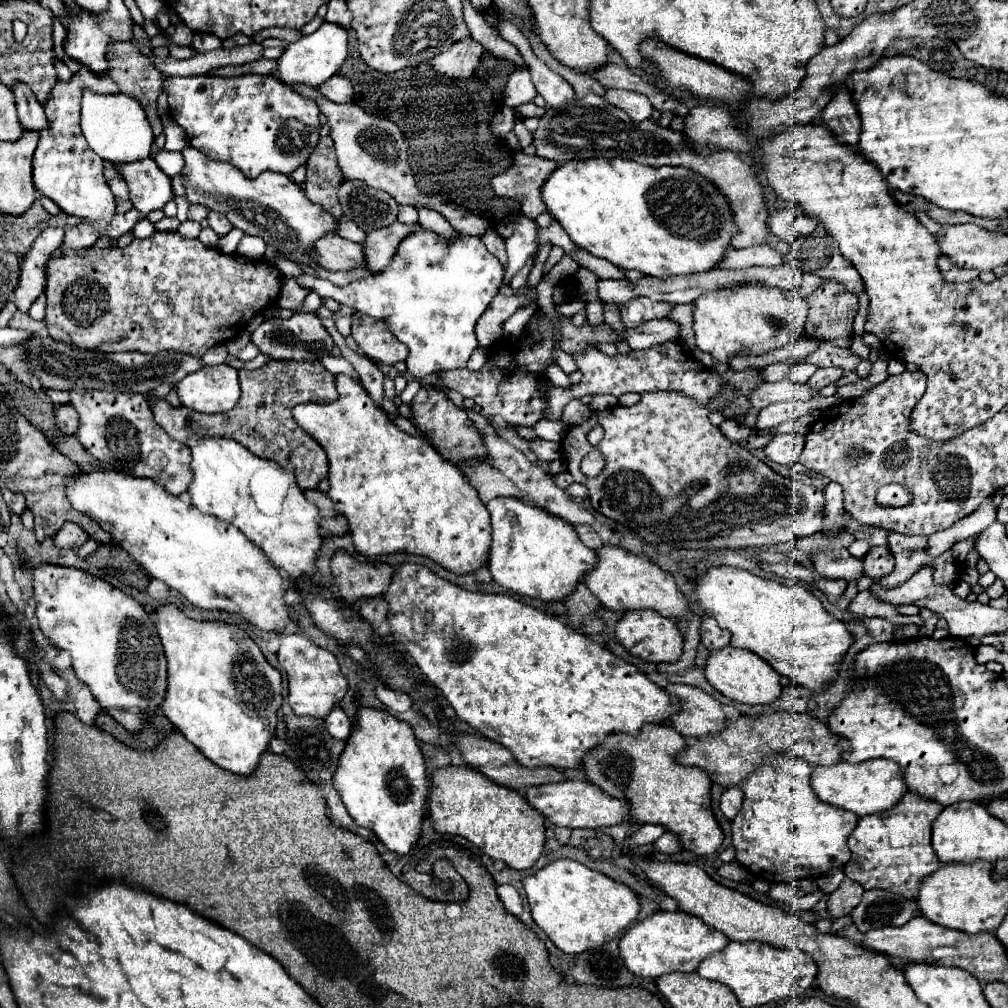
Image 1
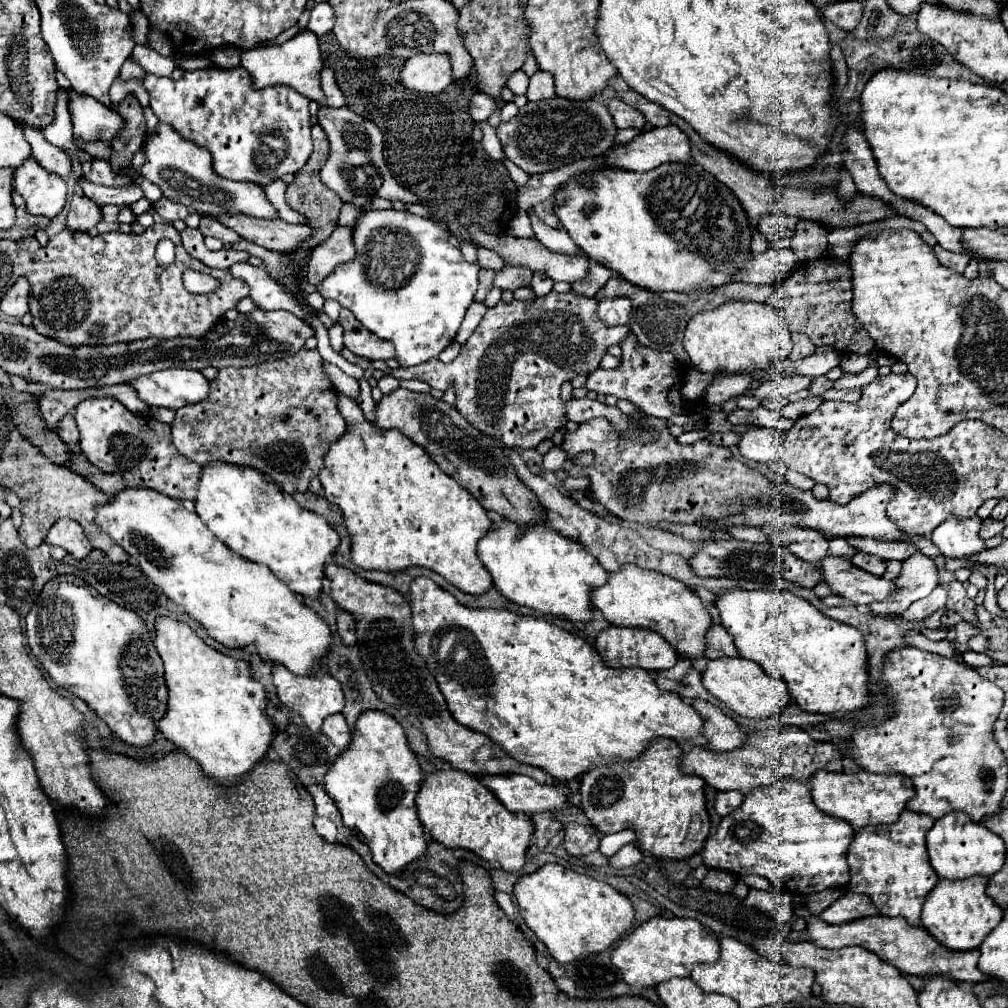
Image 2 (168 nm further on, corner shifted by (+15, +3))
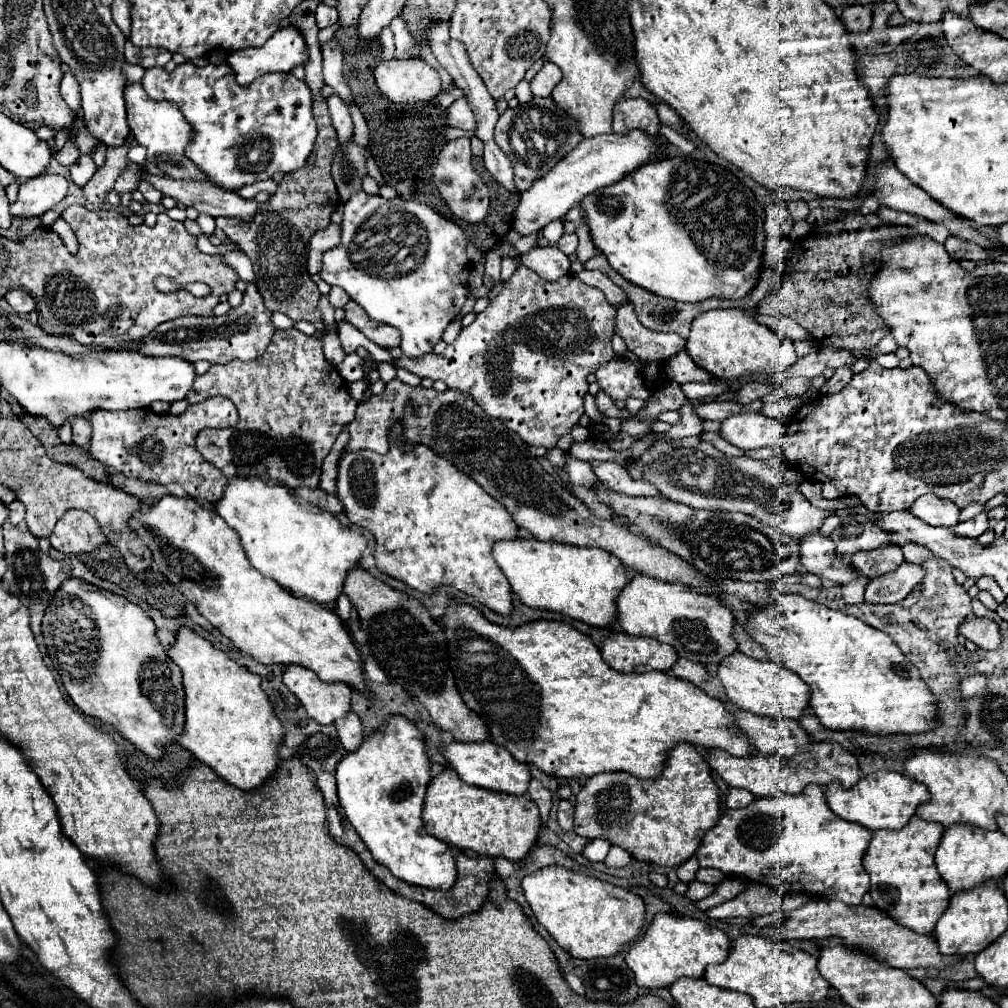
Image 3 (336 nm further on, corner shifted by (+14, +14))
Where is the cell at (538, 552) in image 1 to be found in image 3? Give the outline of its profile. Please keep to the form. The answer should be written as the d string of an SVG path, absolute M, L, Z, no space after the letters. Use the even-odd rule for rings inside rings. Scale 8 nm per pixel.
M518 538L514 542L494 544L494 558L514 594L526 606L558 612L582 620L592 628L608 628L618 620L616 598L630 578L626 566L614 554L600 548L574 548L568 544Z

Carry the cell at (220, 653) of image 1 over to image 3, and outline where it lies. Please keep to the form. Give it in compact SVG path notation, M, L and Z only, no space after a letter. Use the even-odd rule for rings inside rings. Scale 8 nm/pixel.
M180 628L168 656L180 666L186 690L186 732L178 744L228 784L240 790L260 788L278 768L278 748L284 736L284 726L260 688L260 676L238 666L190 628Z

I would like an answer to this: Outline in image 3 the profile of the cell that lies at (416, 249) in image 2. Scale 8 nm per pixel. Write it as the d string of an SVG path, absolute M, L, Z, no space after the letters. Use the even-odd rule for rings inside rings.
M364 190L350 196L344 204L342 216L342 240L336 248L326 250L322 256L320 278L330 286L340 286L346 294L358 302L370 318L390 324L402 332L402 352L418 358L428 354L436 342L442 340L444 328L456 318L466 302L470 260L466 256L466 236L452 220L442 218L426 204L414 200L386 200Z

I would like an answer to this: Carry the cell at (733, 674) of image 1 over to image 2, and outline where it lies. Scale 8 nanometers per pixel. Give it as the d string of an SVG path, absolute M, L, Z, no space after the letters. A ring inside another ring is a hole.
M719 657L711 659L703 671L703 687L723 701L731 711L743 717L771 717L779 715L789 703L789 691L785 681L769 677L757 663L743 657Z

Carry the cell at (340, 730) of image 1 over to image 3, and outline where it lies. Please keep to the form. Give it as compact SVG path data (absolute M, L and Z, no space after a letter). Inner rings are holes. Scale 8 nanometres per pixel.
M350 712L346 718L342 718L342 722L336 722L336 728L338 728L340 740L344 738L344 748L348 752L354 752L362 744L362 740L364 740L362 724L354 712Z

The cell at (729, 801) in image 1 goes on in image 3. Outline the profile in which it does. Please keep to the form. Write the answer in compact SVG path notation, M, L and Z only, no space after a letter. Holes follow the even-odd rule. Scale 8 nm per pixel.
M730 788L728 796L726 796L726 806L728 808L744 808L754 800L754 794L742 790L742 788Z

